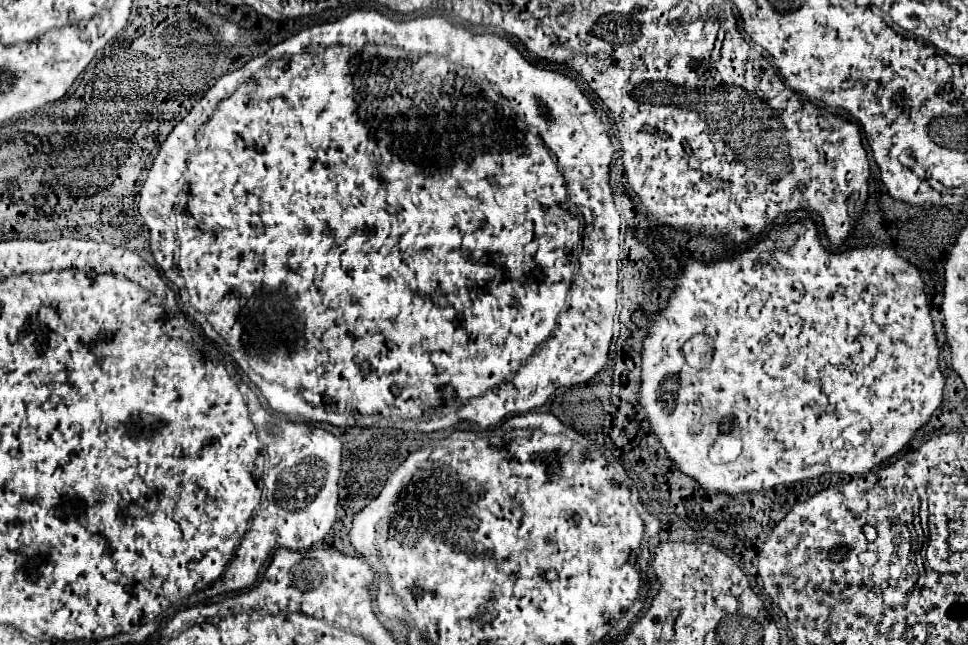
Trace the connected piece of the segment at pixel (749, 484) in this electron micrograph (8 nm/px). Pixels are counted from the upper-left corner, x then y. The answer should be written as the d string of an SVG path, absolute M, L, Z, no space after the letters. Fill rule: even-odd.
M791 217L781 227L777 241L775 231L771 231L765 241L755 243L753 247L747 247L733 257L715 263L689 261L685 271L677 275L675 295L669 299L667 309L657 315L643 343L639 401L645 407L651 429L659 437L669 459L673 459L685 475L693 477L709 493L723 491L735 495L743 491L759 491L783 483L803 481L823 473L867 473L881 461L887 461L911 441L915 431L923 427L941 405L945 379L937 363L939 349L935 341L933 319L929 315L927 297L923 293L923 279L919 277L917 269L903 261L887 245L861 247L841 253L827 251L819 243L813 221L799 221L797 217ZM697 335L705 335L709 347L701 347L701 337Z

